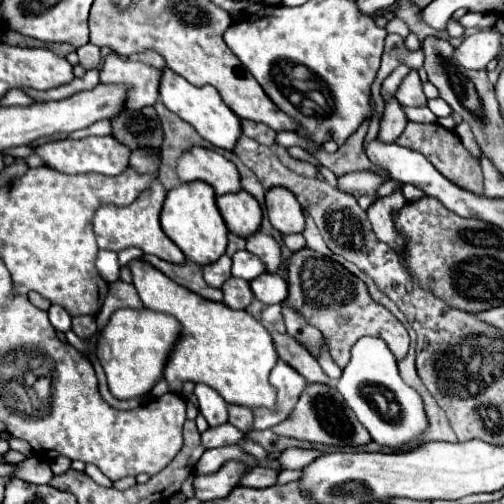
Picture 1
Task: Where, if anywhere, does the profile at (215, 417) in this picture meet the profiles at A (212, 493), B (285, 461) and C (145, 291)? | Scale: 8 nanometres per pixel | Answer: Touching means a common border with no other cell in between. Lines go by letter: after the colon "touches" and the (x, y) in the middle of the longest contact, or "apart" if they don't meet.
A: apart
B: apart
C: touches (215, 391)

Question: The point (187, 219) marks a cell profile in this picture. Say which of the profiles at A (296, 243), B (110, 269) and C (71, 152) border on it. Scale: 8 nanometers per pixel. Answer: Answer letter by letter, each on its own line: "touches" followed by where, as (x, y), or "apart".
A: apart
B: apart
C: apart

